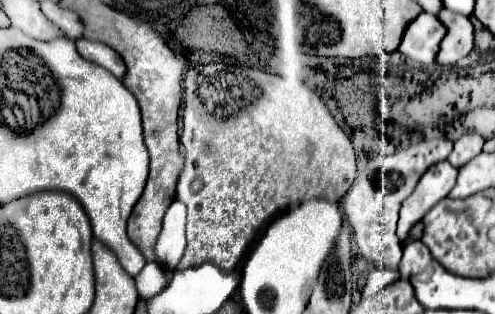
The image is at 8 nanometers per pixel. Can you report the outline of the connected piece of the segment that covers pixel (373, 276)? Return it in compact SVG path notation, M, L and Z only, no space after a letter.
M374 269L368 277L370 283L392 283L398 279L396 271L388 271L388 269Z

